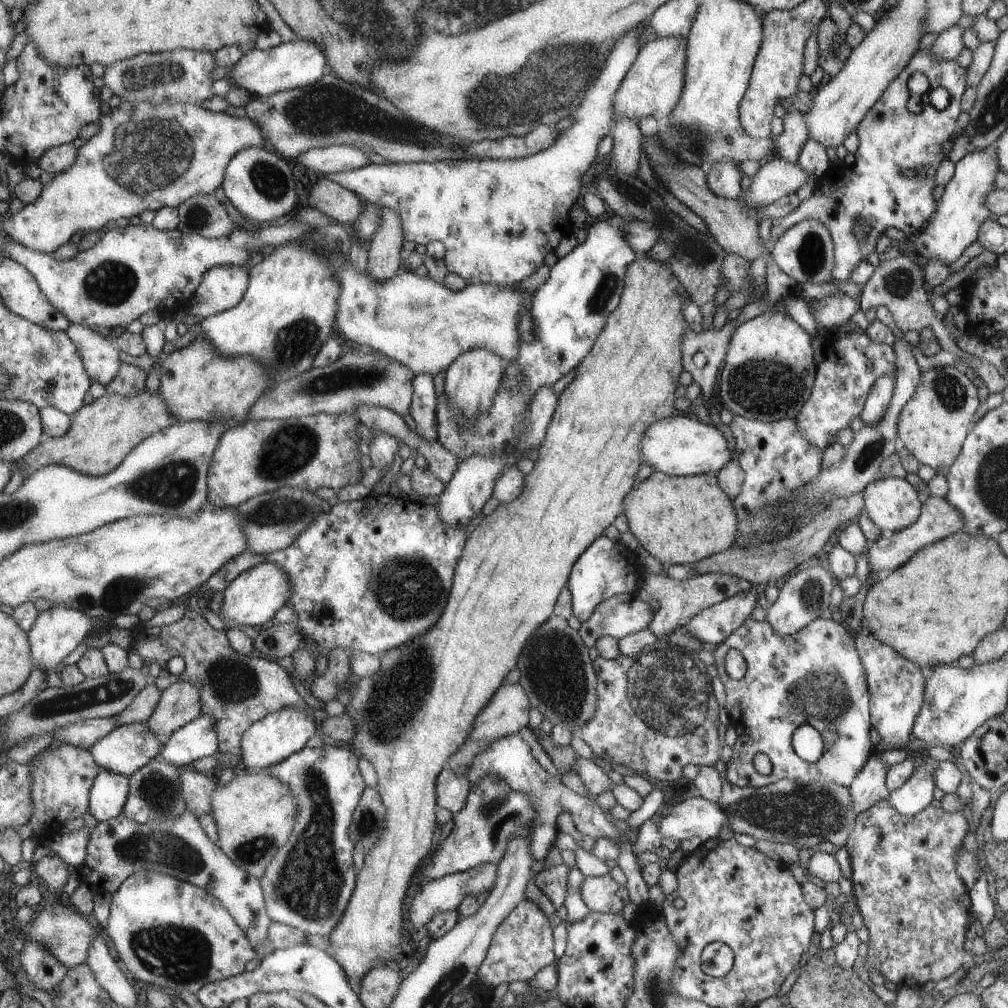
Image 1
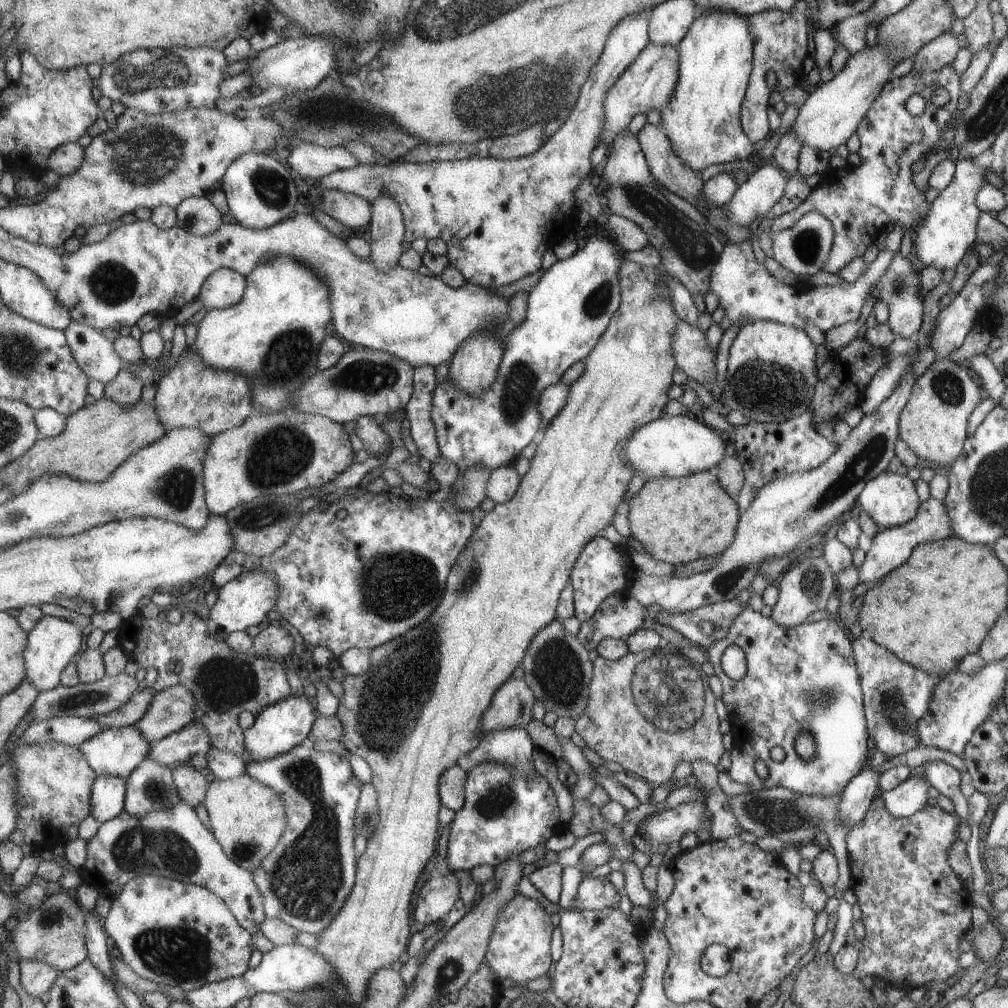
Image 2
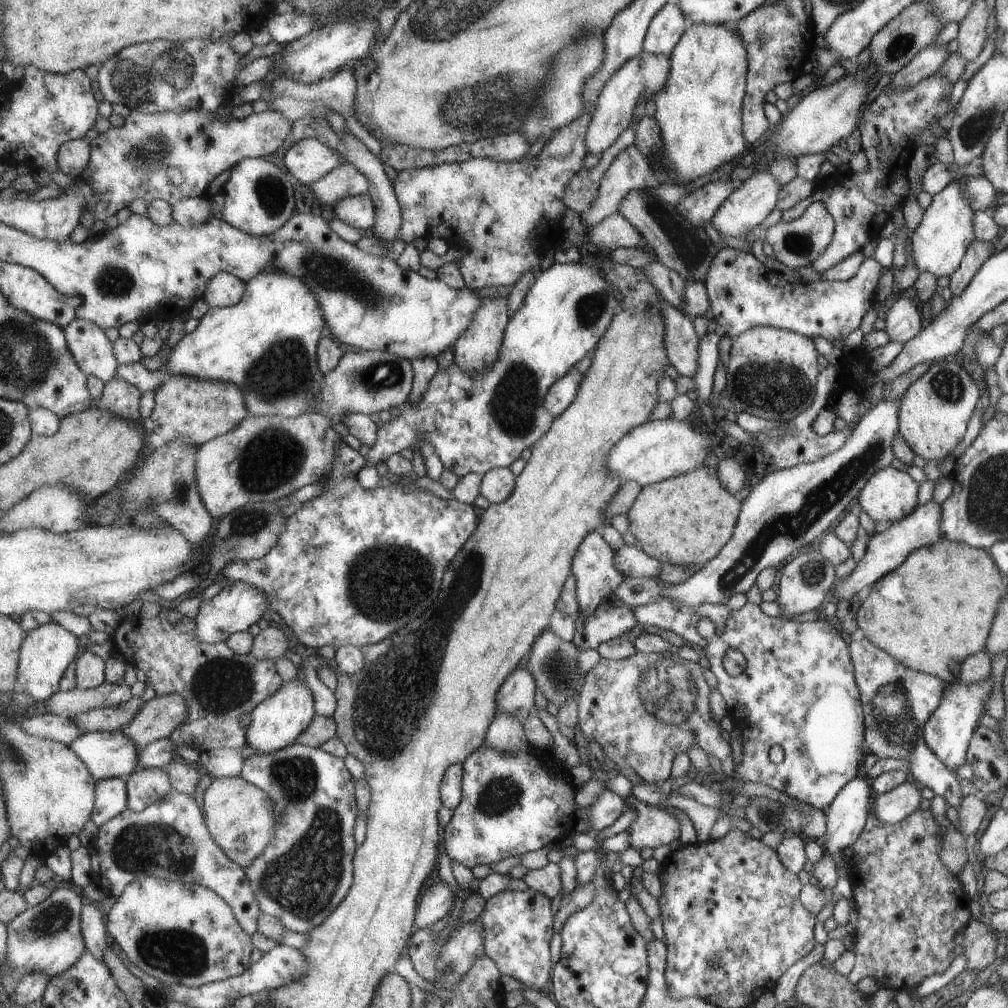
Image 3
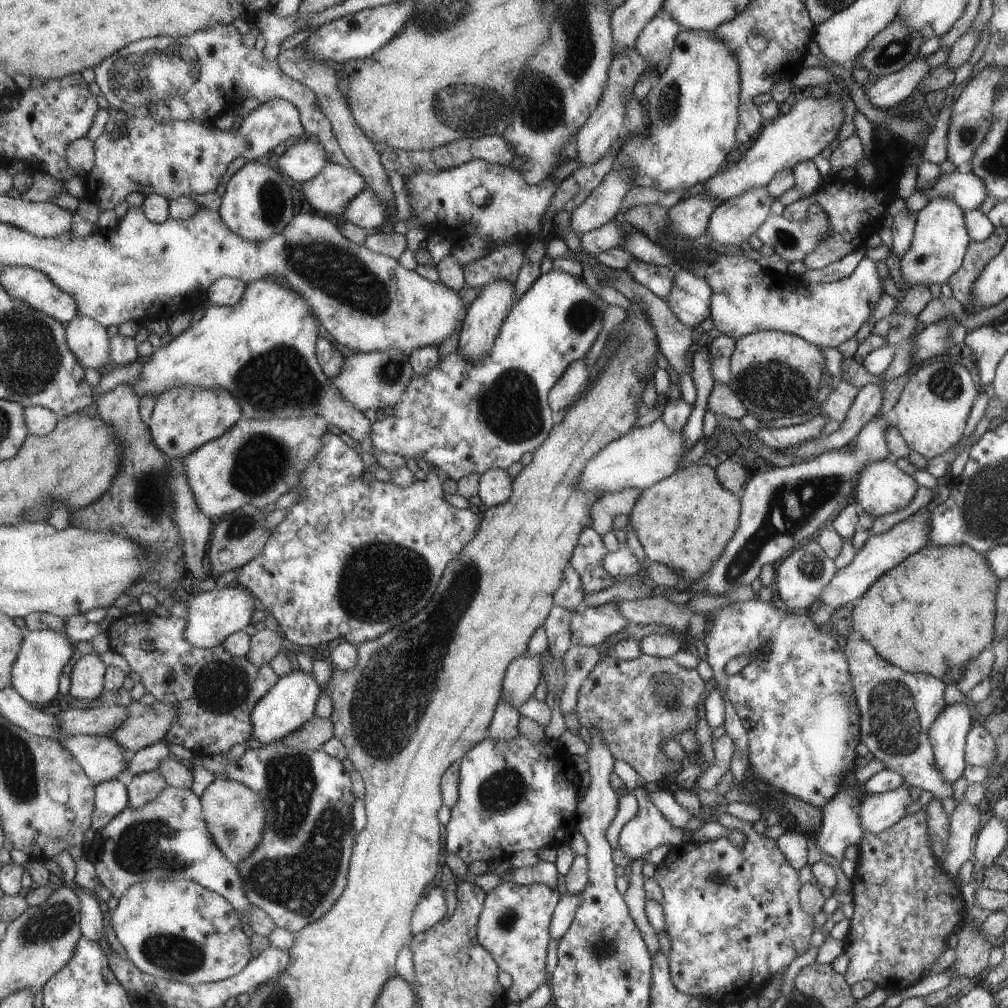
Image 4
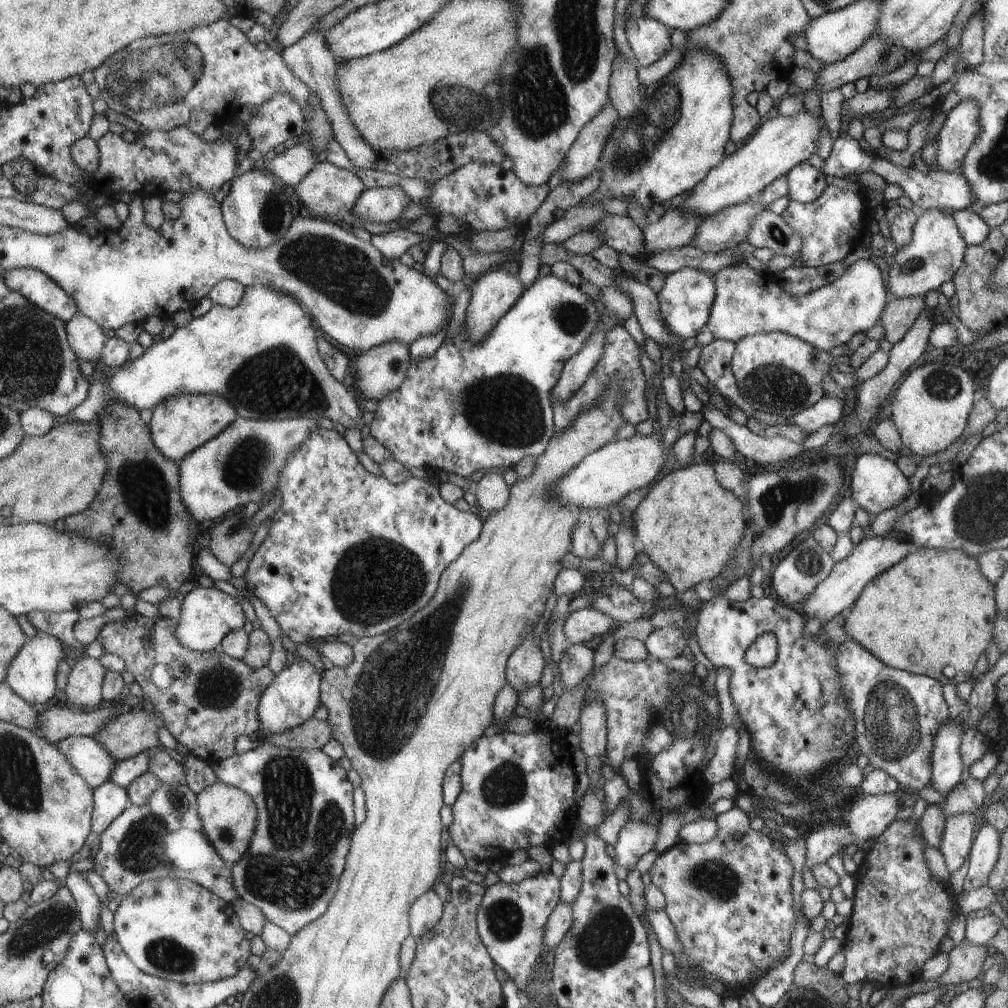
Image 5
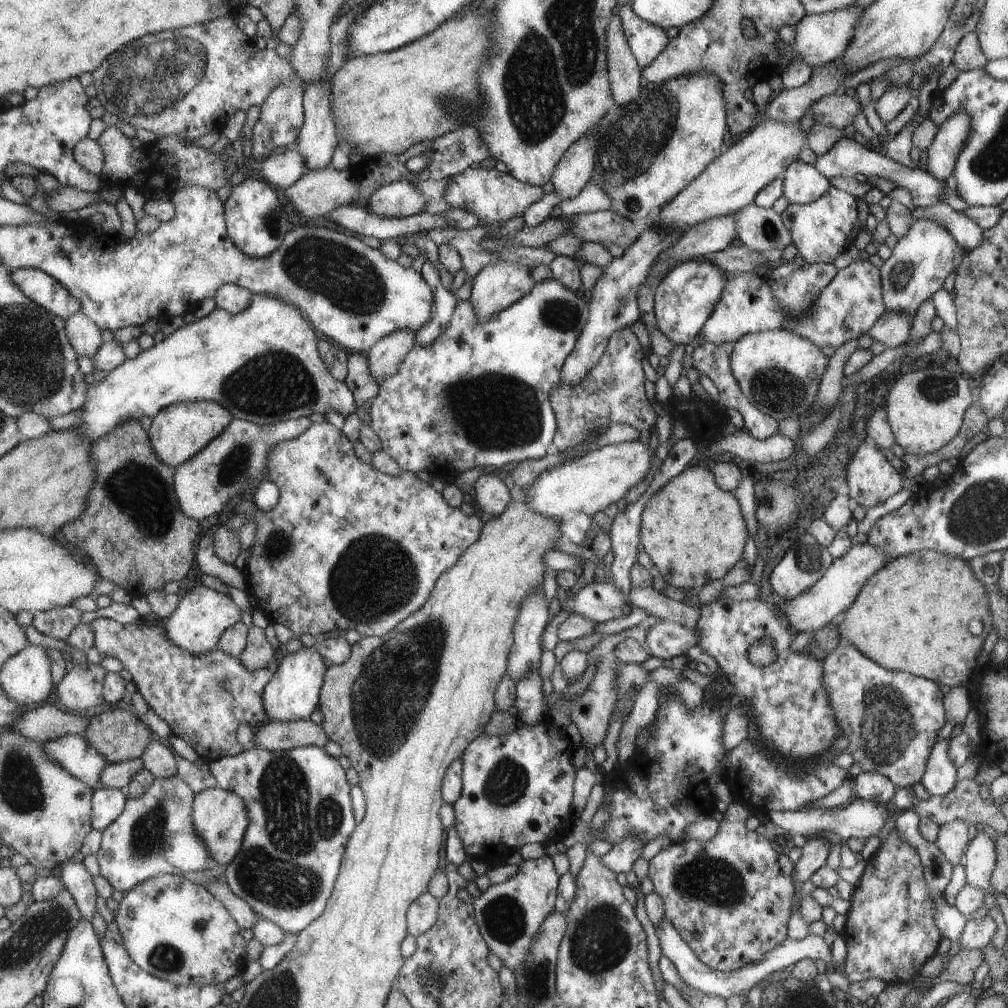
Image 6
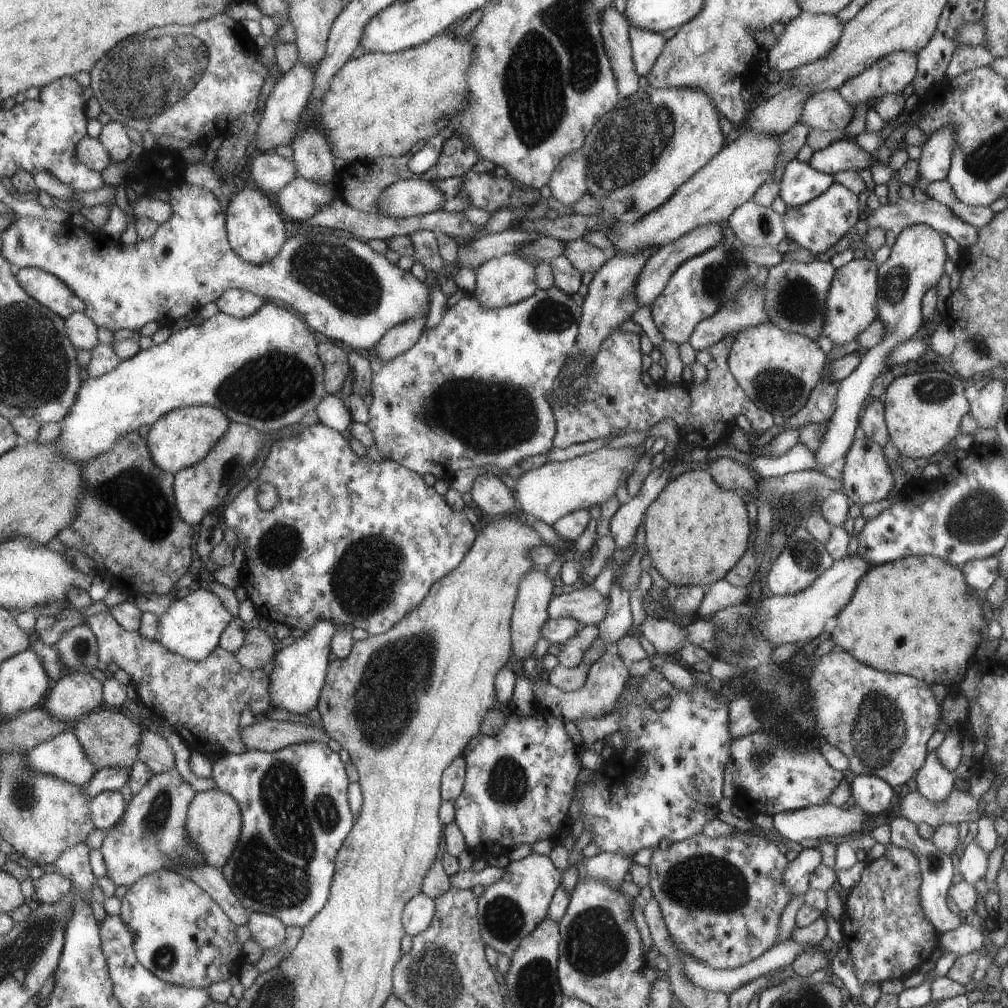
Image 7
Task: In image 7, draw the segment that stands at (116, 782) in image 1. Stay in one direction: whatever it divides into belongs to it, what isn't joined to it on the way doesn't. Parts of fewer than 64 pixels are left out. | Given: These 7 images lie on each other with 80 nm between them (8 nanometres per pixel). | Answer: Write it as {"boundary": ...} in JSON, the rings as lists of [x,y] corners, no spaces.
{"boundary":[[[105,791],[92,798],[96,828],[103,832],[115,827],[126,813],[128,802],[120,791]]]}

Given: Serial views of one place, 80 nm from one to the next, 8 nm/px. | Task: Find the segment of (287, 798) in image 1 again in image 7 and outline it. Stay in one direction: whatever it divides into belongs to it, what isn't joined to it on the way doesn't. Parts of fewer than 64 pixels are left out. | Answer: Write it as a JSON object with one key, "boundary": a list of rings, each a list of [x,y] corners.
{"boundary":[[[219,788],[200,792],[190,806],[187,829],[195,838],[196,845],[203,849],[207,864],[222,869],[234,854],[242,837],[243,815],[237,799]]]}

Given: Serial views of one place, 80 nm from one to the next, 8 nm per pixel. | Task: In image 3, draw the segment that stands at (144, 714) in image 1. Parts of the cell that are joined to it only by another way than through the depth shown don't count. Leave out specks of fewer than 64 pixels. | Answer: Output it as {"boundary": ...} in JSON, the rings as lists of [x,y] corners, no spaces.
{"boundary":[[[133,697],[116,707],[93,709],[86,713],[71,717],[84,732],[118,731],[134,720],[142,706],[145,705],[140,697]]]}

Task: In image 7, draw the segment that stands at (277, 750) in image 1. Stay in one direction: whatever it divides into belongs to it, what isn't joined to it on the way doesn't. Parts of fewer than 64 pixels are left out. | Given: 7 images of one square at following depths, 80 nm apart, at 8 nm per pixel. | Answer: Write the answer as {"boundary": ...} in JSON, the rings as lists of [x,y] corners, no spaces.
{"boundary":[[[317,619],[305,636],[281,649],[275,658],[271,674],[270,693],[273,708],[281,708],[295,714],[307,714],[318,704],[322,686],[329,670],[330,638],[339,626],[326,619]]]}

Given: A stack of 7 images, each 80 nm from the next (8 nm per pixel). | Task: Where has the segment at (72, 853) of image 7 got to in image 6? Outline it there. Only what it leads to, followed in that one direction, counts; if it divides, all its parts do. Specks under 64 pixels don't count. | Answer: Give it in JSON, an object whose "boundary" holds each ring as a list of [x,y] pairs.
{"boundary":[[[65,862],[59,877],[74,894],[82,915],[88,921],[97,914],[98,888],[96,877],[81,862]]]}

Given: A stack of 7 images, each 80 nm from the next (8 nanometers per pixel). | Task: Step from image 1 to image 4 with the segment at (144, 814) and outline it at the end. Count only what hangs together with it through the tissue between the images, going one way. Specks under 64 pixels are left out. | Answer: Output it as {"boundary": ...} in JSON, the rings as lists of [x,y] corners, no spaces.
{"boundary":[[[158,770],[135,775],[128,784],[130,807],[140,809],[147,803],[153,802],[167,786],[166,778]]]}

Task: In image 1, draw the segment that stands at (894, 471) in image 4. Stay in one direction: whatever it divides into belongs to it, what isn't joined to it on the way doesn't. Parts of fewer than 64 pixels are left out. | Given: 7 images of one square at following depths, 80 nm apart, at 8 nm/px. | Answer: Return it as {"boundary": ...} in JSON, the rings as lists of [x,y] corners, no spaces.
{"boundary":[[[882,477],[862,490],[863,512],[881,531],[897,532],[918,520],[922,500],[905,479]]]}

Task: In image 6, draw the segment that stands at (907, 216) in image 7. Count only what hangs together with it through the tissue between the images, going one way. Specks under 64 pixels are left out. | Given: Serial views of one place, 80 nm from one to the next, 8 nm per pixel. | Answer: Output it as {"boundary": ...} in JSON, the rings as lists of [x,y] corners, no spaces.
{"boundary":[[[945,203],[925,208],[915,207],[910,213],[912,217],[917,214],[918,219],[929,219],[946,227],[954,235],[962,250],[971,250],[981,242],[982,228],[979,228],[979,225],[963,211],[955,211]]]}

